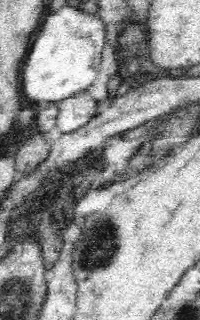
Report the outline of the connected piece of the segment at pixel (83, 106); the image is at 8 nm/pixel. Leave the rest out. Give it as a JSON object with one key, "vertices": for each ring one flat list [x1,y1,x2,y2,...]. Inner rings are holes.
{"vertices":[[78,91,58,104,56,126,63,134,77,131,80,127,87,125,102,108,87,91]]}

